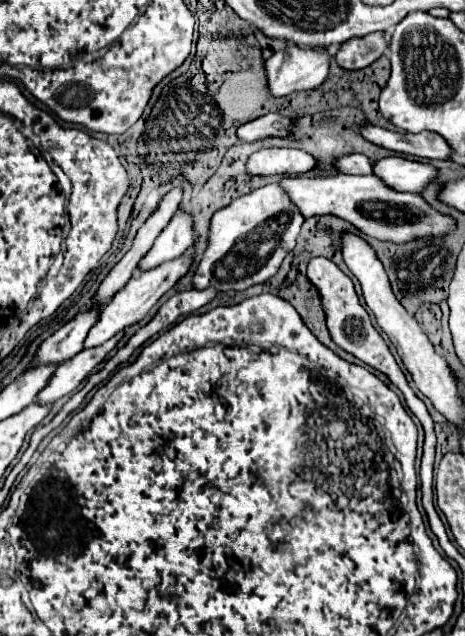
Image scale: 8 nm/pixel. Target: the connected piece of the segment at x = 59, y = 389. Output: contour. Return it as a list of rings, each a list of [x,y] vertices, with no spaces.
[[[119,332],[113,340],[105,342],[103,346],[81,350],[77,356],[73,356],[73,360],[67,360],[65,364],[61,364],[51,376],[51,380],[47,382],[47,386],[37,394],[35,402],[41,406],[51,406],[61,396],[71,394],[95,370],[95,366],[101,360],[105,360],[105,356],[115,348],[115,344],[121,340],[123,334],[125,332]]]

